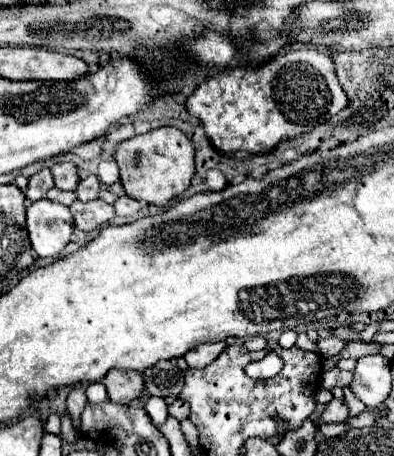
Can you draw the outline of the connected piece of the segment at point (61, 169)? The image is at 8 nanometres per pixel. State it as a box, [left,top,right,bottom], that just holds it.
[51,163,79,191]

